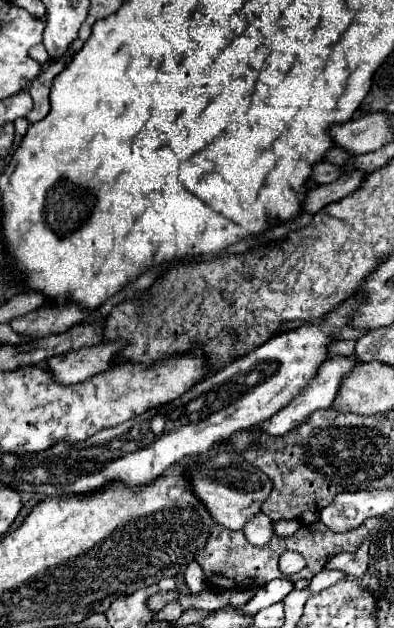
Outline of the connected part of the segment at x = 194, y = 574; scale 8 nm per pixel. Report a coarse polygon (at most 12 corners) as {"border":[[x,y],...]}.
{"border":[[192,561],[185,581],[192,594],[206,588],[200,565]]}

